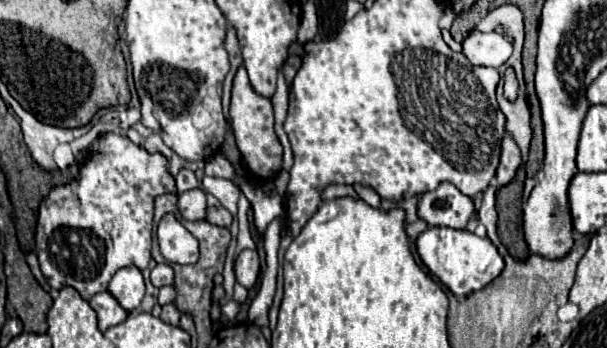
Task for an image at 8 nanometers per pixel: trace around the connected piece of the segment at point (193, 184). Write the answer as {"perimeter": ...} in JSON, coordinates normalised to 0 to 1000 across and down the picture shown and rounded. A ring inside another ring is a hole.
{"perimeter":[[[297,489],[293,506],[290,506],[290,557],[300,557],[306,546],[316,546],[316,540],[326,540],[326,517],[320,506],[316,489]]]}

